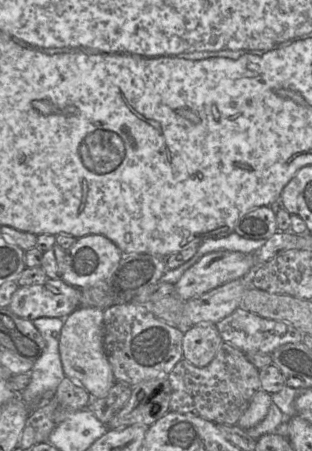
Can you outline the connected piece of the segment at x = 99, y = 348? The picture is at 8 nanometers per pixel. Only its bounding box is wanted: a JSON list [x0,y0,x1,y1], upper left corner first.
[59,308,116,399]

